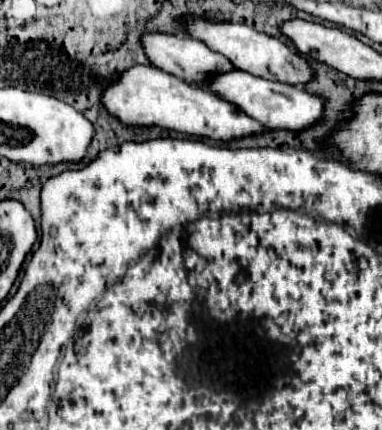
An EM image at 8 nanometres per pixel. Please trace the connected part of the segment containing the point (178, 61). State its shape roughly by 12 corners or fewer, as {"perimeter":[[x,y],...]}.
{"perimeter":[[146,31],[150,63],[186,83],[234,69],[202,41]]}

